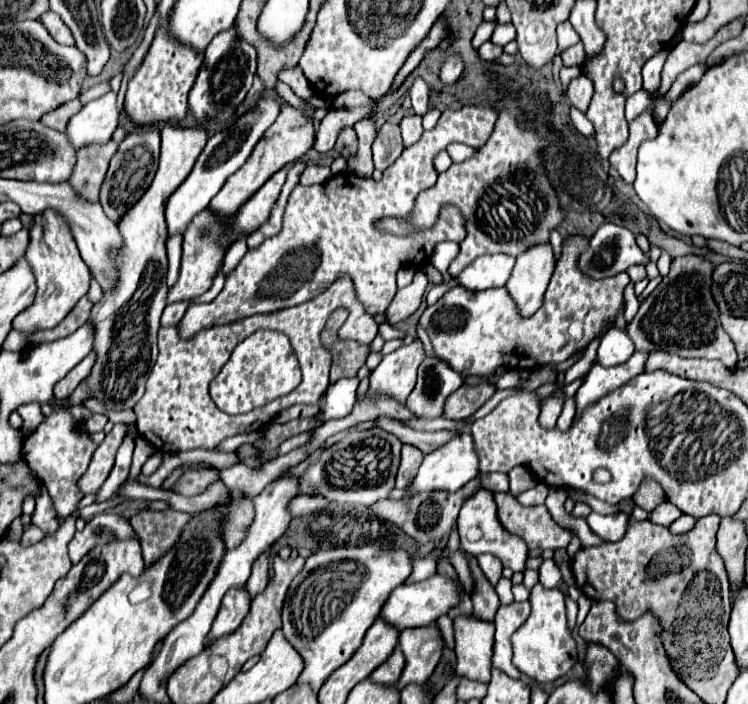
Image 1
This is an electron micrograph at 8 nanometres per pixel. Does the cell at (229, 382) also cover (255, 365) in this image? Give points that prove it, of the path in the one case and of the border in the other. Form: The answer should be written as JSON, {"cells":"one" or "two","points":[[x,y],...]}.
{"cells":"one","points":[[243,373]]}

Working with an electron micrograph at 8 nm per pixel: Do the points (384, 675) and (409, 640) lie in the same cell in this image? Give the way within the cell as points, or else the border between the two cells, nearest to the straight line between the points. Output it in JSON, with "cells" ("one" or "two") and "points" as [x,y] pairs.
{"cells":"two","points":[[393,686],[400,678],[400,673],[405,665],[403,651],[397,646]]}

